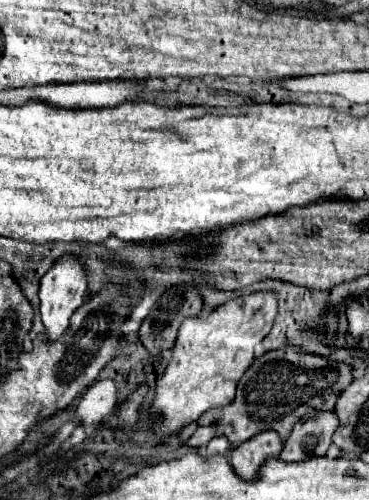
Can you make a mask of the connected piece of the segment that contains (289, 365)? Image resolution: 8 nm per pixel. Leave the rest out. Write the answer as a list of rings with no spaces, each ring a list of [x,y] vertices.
[[[285,345],[283,349],[263,353],[241,377],[237,385],[237,397],[233,403],[221,409],[209,409],[199,417],[199,425],[219,423],[217,435],[229,437],[237,447],[253,435],[275,429],[285,441],[293,425],[305,417],[305,409],[333,409],[341,391],[353,381],[351,365],[343,361],[331,361],[319,353],[301,351],[297,345]]]

